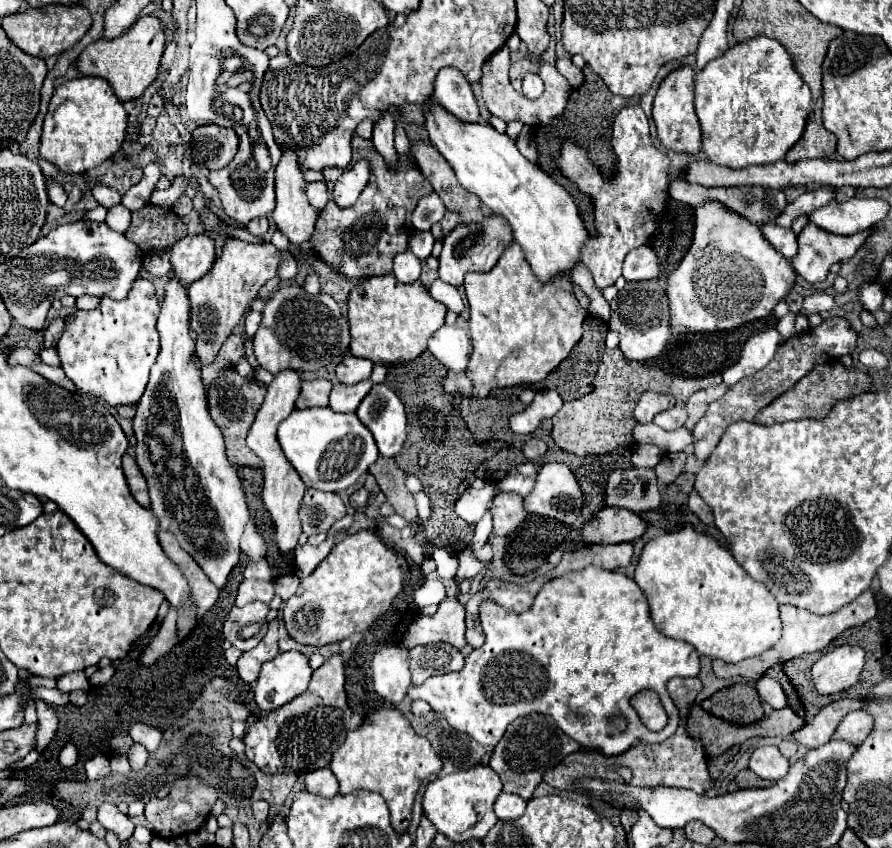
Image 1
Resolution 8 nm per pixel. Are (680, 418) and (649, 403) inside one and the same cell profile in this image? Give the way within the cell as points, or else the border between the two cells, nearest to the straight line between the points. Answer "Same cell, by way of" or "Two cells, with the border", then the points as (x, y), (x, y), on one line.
Two cells, with the border (653, 423), (653, 419), (654, 416), (656, 416), (656, 414), (664, 412), (664, 410), (669, 410), (670, 408), (673, 408), (675, 405), (677, 405)

